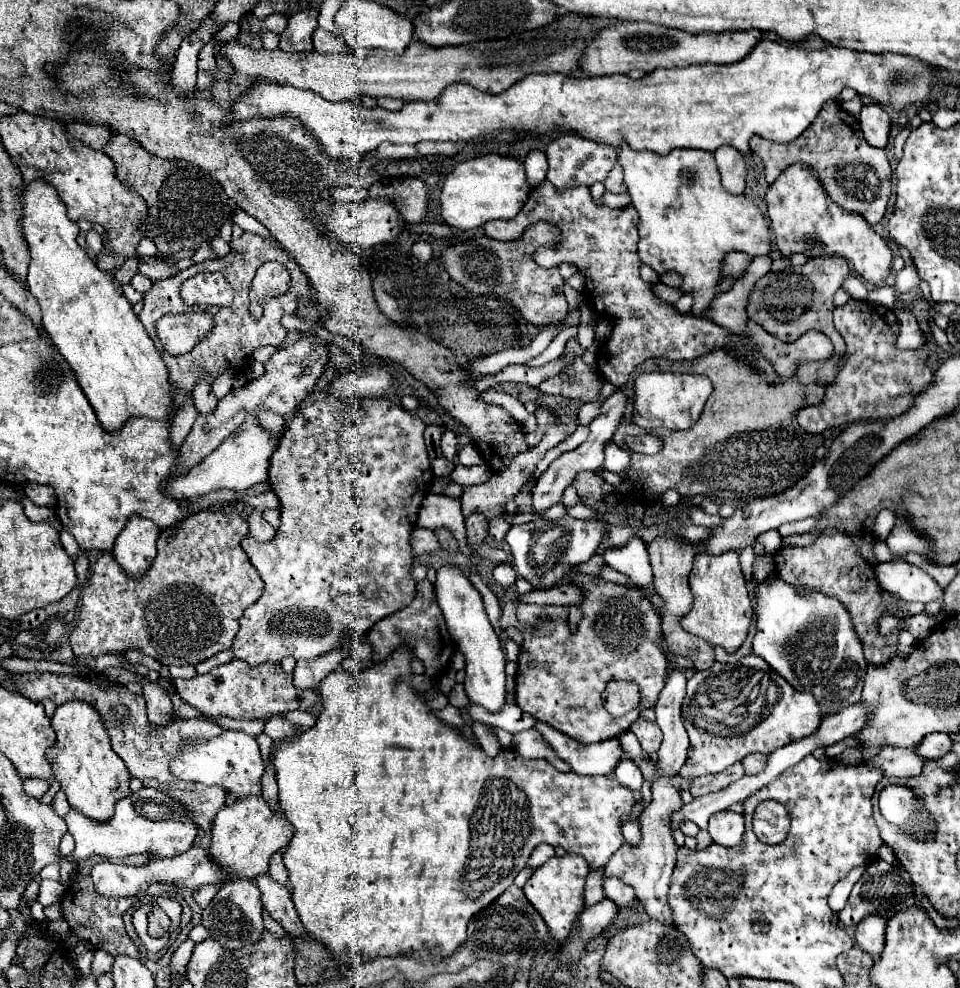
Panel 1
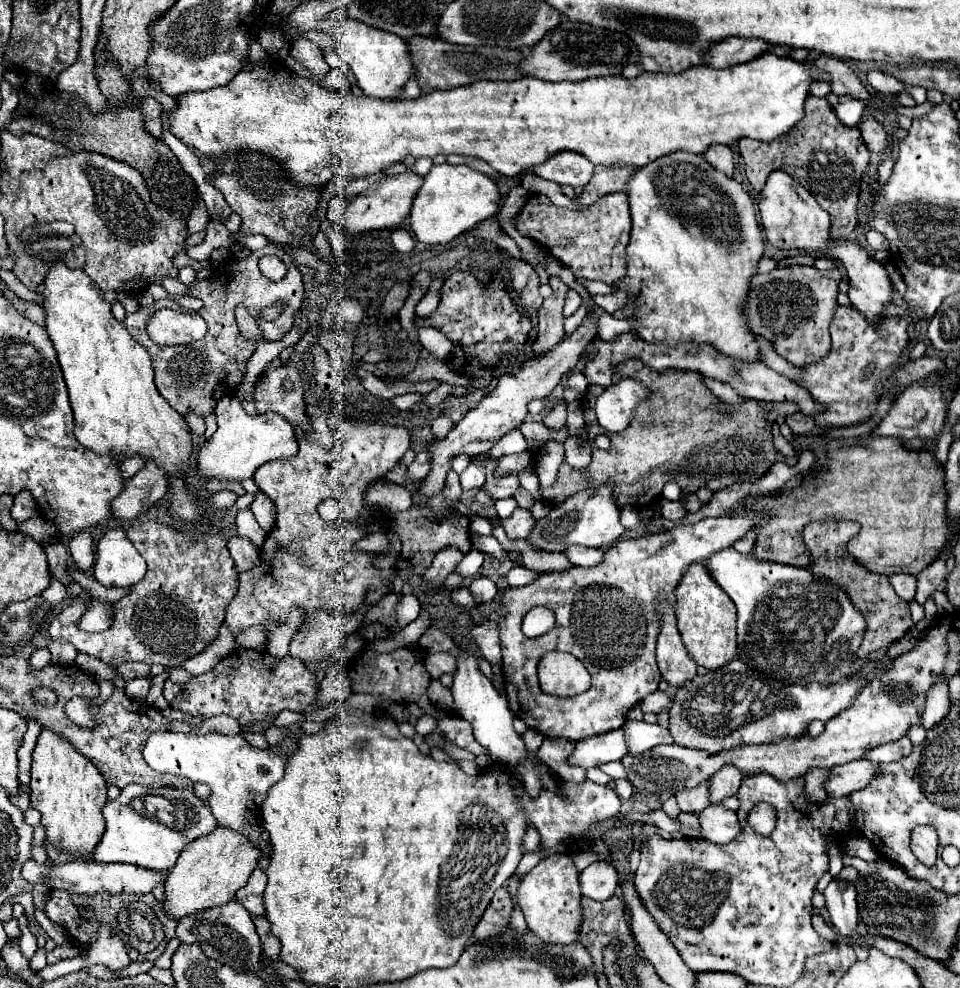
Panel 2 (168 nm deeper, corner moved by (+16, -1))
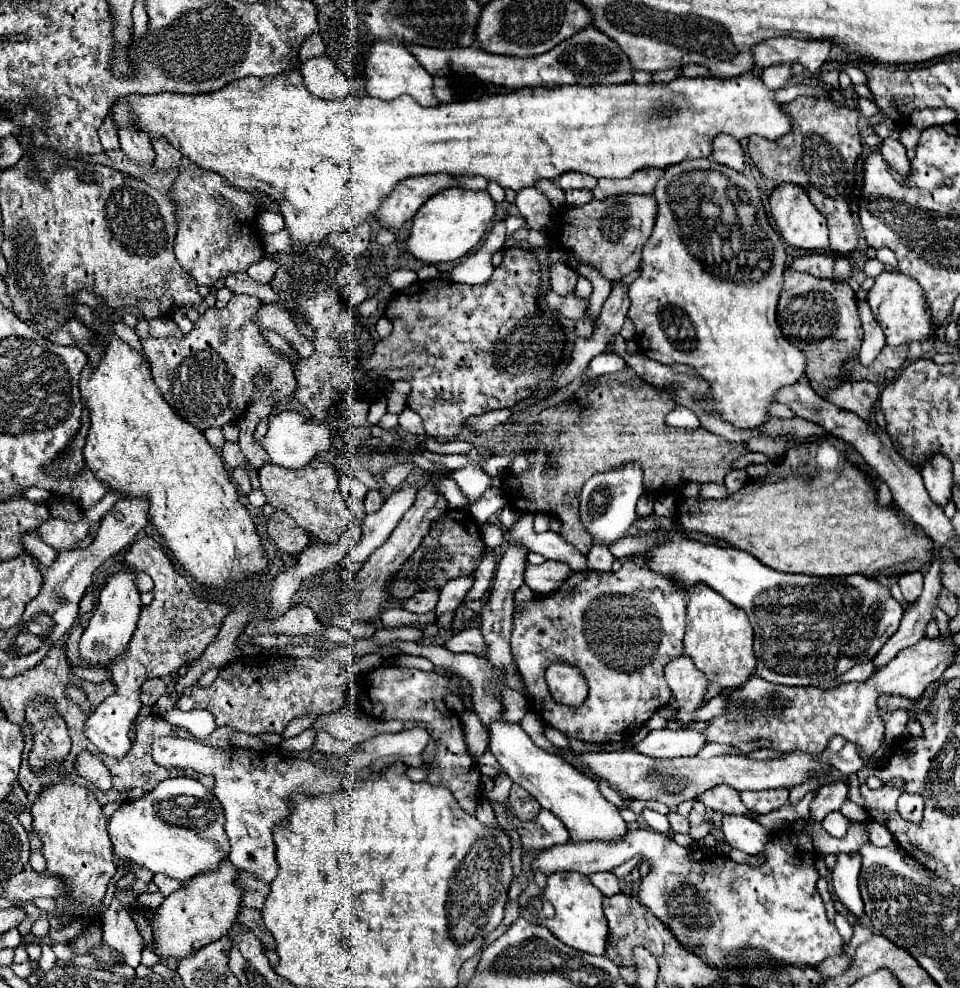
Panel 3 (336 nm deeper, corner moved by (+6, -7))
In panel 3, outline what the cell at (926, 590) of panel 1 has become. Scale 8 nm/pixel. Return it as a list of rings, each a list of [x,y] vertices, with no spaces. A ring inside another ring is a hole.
[[[914,572],[914,574],[906,574],[906,576],[898,578],[898,586],[900,586],[906,602],[914,602],[922,594],[922,582],[924,582],[922,572]]]

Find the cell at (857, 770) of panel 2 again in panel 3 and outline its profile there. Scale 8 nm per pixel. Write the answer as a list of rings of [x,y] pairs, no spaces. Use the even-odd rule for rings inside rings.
[[[836,780],[832,784],[820,786],[816,798],[810,804],[810,816],[812,816],[812,820],[822,822],[828,812],[840,810],[842,804],[848,802],[848,792],[850,792],[850,788],[848,788],[848,784],[844,780]]]

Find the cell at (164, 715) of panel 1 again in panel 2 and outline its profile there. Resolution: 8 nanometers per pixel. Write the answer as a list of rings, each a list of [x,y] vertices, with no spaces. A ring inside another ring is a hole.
[[[76,654],[76,666],[80,666],[84,672],[88,672],[88,674],[92,674],[94,678],[106,678],[106,680],[110,680],[110,682],[114,682],[114,686],[118,686],[118,688],[126,688],[126,682],[118,676],[118,672],[116,672],[116,668],[112,670],[112,666],[106,666],[104,662],[100,662],[98,658],[92,658],[92,656],[88,656],[88,654]]]

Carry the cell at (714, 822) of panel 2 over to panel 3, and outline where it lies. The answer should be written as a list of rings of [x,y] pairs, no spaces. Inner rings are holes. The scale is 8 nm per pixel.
[[[724,816],[722,818],[722,832],[724,840],[746,854],[760,854],[766,840],[770,840],[770,832],[764,830],[758,822],[748,816]]]

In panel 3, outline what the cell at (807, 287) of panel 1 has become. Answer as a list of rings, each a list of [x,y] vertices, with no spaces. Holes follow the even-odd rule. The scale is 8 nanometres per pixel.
[[[788,268],[784,274],[784,288],[782,288],[782,294],[778,300],[778,326],[782,330],[782,336],[804,352],[806,376],[810,378],[810,384],[816,388],[818,394],[824,394],[826,390],[840,386],[840,382],[836,382],[836,380],[842,374],[842,366],[852,354],[858,354],[860,342],[862,342],[862,326],[860,326],[860,318],[856,312],[854,290],[846,282],[824,280],[824,278],[816,278],[808,272],[796,272],[796,270]]]

